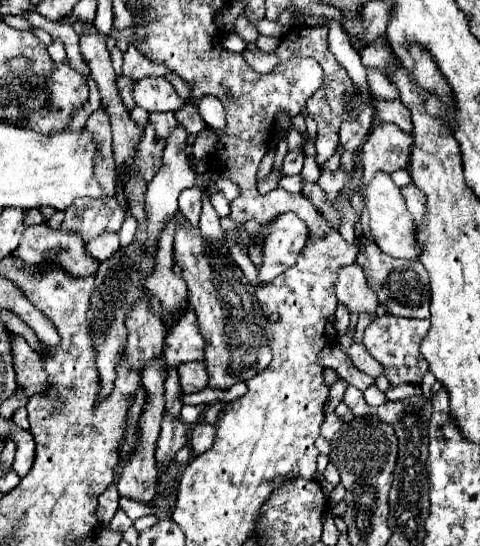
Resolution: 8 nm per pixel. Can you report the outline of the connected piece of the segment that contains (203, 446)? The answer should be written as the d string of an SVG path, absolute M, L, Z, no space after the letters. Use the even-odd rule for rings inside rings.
M197 424L195 430L193 430L193 436L191 436L191 448L193 448L193 454L203 454L205 450L209 450L213 446L213 440L215 440L215 426L211 424Z

